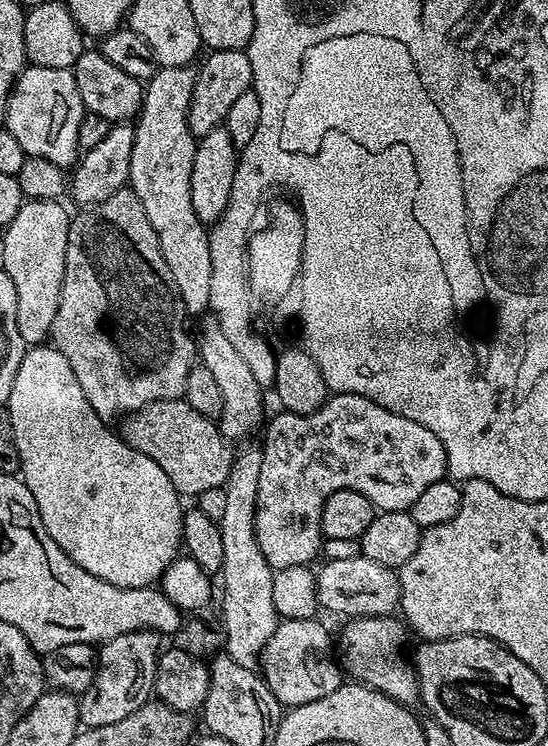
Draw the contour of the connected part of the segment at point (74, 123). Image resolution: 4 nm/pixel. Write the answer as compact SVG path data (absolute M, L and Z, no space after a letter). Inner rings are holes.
M33 64L25 67L16 80L2 124L6 131L18 138L25 156L46 158L46 162L54 162L59 168L68 170L77 163L81 151L78 126L84 115L84 103L78 94L78 82L74 82L72 69L50 70Z

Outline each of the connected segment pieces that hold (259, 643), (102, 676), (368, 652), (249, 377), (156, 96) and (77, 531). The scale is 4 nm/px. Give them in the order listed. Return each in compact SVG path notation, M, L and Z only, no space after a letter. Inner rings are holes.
M259 447L244 448L233 455L230 474L223 486L226 507L218 521L222 536L222 566L218 580L224 583L224 648L226 655L234 658L238 666L250 669L257 667L258 658L263 657L266 642L270 634L274 634L278 623L270 591L274 569L268 565L266 558L262 558L254 530L258 474L262 474L262 451Z
M131 632L118 634L118 638L110 638L99 645L94 682L78 700L80 722L84 728L114 726L114 722L122 722L122 718L127 718L129 714L134 714L134 710L149 703L156 677L156 640L158 636L154 632Z
M395 615L358 616L349 619L345 624L348 625L341 630L340 640L338 636L338 652L347 675L349 672L353 681L377 688L399 704L415 705L420 699L420 683L415 667L400 649L401 621Z
M208 314L200 322L198 360L206 370L210 370L210 375L216 379L220 393L222 393L222 414L218 418L220 432L229 442L244 440L247 436L254 435L256 431L257 435L266 420L264 396L260 393L263 392L262 385L258 382L258 378L254 378L250 366L246 366L246 358L238 354L238 346L234 346L234 342L226 338L224 327L216 321L216 317Z
M192 66L157 67L144 84L144 101L134 120L136 133L128 175L132 192L138 194L146 218L150 218L154 234L158 234L162 258L166 258L166 266L174 274L176 295L189 317L199 317L209 311L212 291L209 229L194 214L194 202L190 202L190 170L194 170L197 137L188 129L188 111L196 74L197 69Z
M32 346L25 351L22 362L18 366L18 374L14 374L14 386L10 390L6 411L10 418L10 426L14 430L14 446L18 446L19 475L38 506L38 514L42 518L42 526L46 526L46 534L50 534L50 538L54 538L54 542L58 542L60 549L74 563L82 566L82 570L94 574L94 578L102 578L114 586L123 588L146 588L155 585L165 570L172 565L172 561L176 559L182 548L181 536L185 509L180 506L182 497L174 490L174 482L166 478L166 470L162 470L162 466L158 466L154 458L146 458L146 454L134 450L113 429L113 433L108 429L111 427L90 406L90 402L86 402L86 394L82 394L82 386L78 386L78 378L74 378L74 370L70 370L70 362L62 358L62 354L55 346Z

